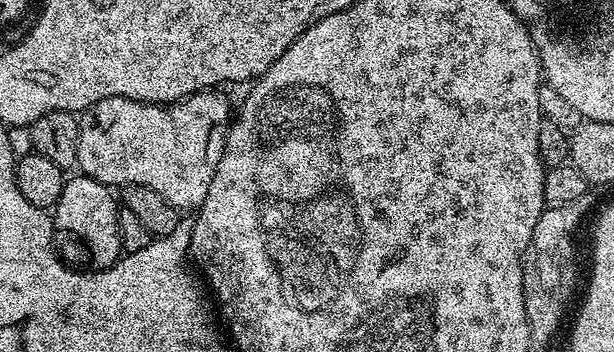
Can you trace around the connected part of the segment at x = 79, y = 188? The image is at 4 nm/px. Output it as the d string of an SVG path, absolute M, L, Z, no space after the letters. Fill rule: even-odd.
M84 174L73 175L66 179L63 194L59 194L59 202L56 208L52 209L53 227L58 233L66 232L67 235L74 236L89 251L90 269L104 270L123 256L117 221L119 204L114 193L113 196L109 193L112 192L110 185L101 184L98 180L92 180L90 176Z

